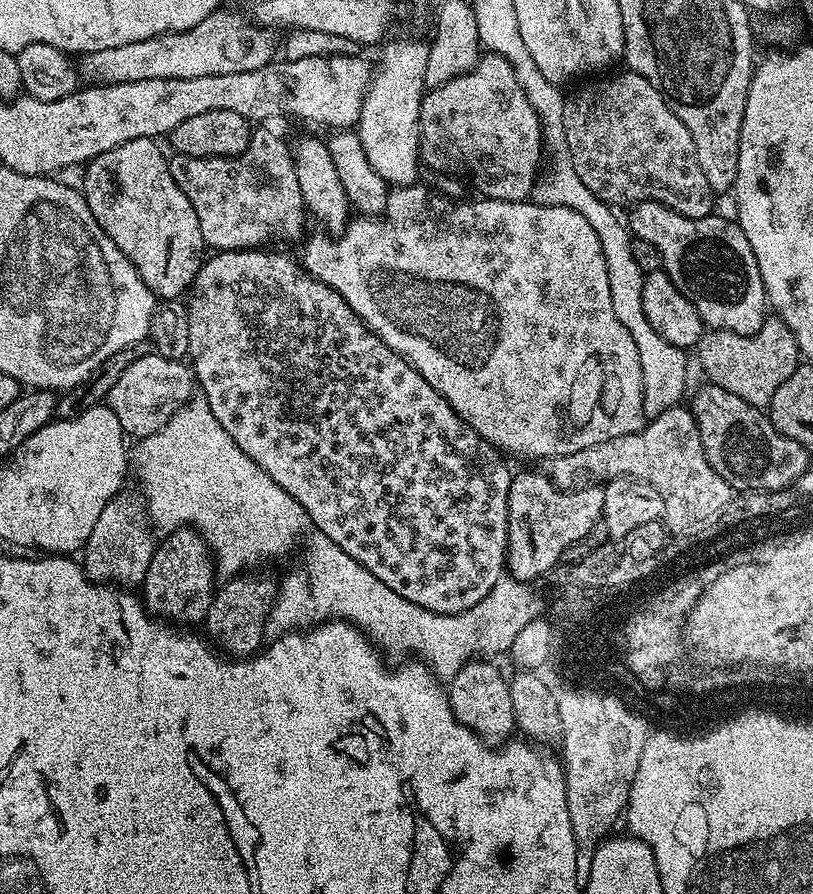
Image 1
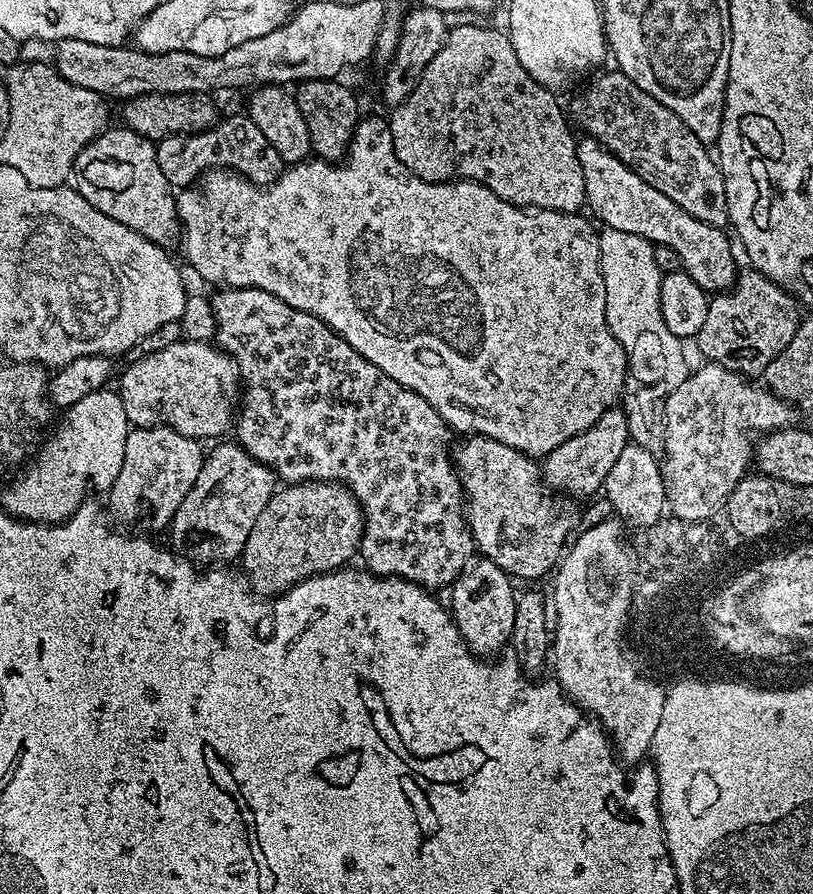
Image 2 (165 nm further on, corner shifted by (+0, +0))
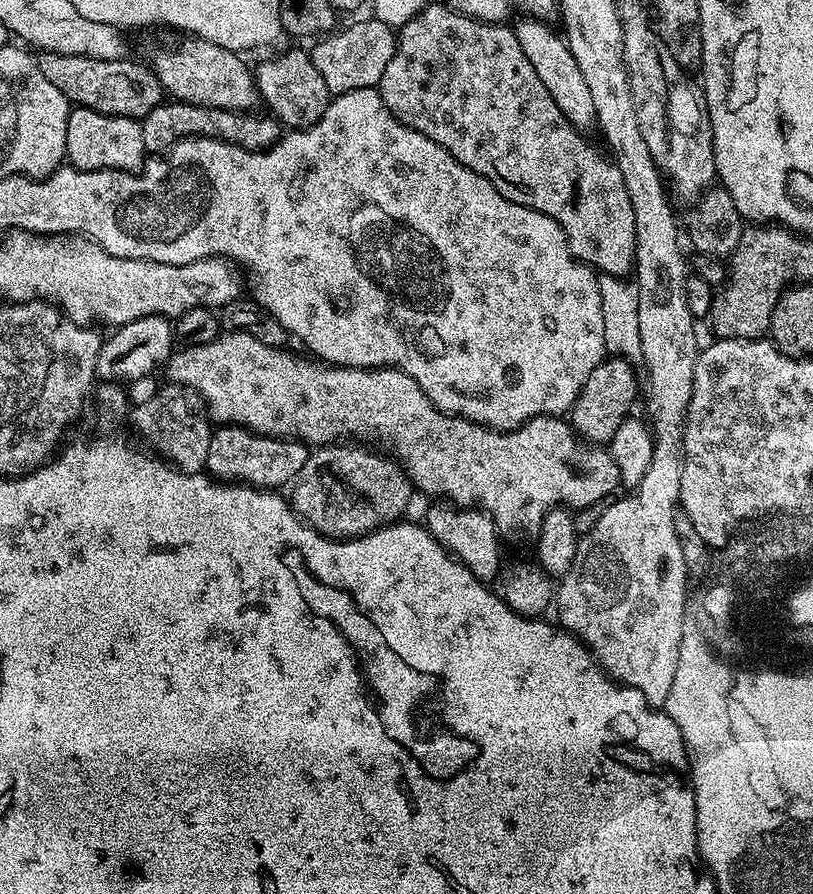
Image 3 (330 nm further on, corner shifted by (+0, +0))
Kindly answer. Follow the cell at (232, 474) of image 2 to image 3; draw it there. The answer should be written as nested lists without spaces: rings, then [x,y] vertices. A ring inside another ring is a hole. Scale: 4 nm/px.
[[[226,424],[217,427],[212,433],[205,469],[220,482],[239,482],[254,488],[280,490],[283,489],[283,484],[288,486],[295,481],[302,466],[306,466],[309,451],[309,445],[303,440],[280,440],[276,436],[260,436],[249,428]]]

